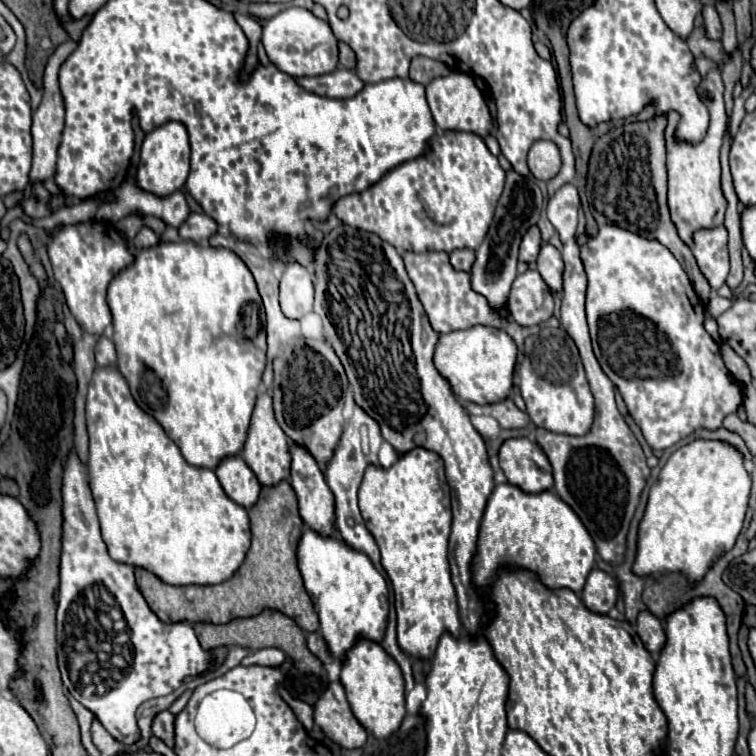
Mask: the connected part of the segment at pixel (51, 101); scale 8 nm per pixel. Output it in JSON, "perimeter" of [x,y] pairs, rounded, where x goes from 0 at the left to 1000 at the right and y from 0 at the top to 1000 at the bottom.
{"perimeter":[[[97,53],[83,56],[81,61],[75,61],[75,66],[67,71],[62,90],[60,90],[60,103],[57,103],[57,132],[54,140],[44,148],[44,164],[41,164],[41,180],[44,180],[44,220],[38,228],[38,241],[60,241],[65,235],[73,233],[75,228],[75,196],[81,190],[81,175],[83,175],[83,161],[86,161],[86,143],[83,143],[83,130],[78,122],[78,108],[75,108],[75,98],[81,85],[99,69],[102,58]]]}

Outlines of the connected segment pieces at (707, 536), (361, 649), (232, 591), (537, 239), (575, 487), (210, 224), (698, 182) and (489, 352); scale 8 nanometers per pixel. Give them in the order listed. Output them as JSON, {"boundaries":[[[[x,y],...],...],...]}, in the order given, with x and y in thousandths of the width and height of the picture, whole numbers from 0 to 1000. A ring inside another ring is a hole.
{"boundaries":[[[[919,582],[888,601],[882,614],[874,619],[869,640],[858,648],[853,680],[845,690],[843,704],[843,733],[837,743],[837,759],[864,762],[898,757],[911,770],[925,770],[935,754],[970,725],[988,677],[988,661],[993,648],[991,624],[983,619],[980,601],[951,582]]],[[[475,847],[456,868],[451,878],[451,905],[456,907],[459,926],[478,960],[499,979],[509,979],[525,968],[538,937],[536,937],[536,902],[530,884],[520,870],[496,849]]],[[[372,635],[364,643],[348,643],[345,656],[337,669],[329,672],[329,685],[335,690],[332,696],[332,725],[324,735],[324,743],[316,749],[313,759],[308,759],[303,767],[282,775],[226,775],[213,770],[205,759],[197,754],[181,751],[181,772],[187,778],[187,786],[202,804],[202,810],[216,823],[279,823],[279,825],[298,825],[306,817],[324,817],[324,815],[340,815],[351,804],[369,807],[388,817],[403,836],[419,836],[422,833],[422,817],[414,804],[414,796],[409,786],[401,778],[398,757],[393,751],[393,717],[401,704],[401,688],[393,675],[393,659],[380,635]],[[364,672],[374,672],[377,683],[369,690],[361,693],[343,693],[343,685],[348,677],[364,677]]],[[[702,299],[694,310],[694,315],[689,317],[689,325],[687,325],[687,344],[689,347],[708,347],[710,344],[710,336],[713,336],[713,323],[716,323],[716,310],[713,310],[713,302],[710,299]]],[[[753,241],[742,246],[724,267],[724,288],[739,307],[745,317],[745,397],[742,397],[742,434],[758,447],[761,458],[766,460],[776,503],[782,519],[787,524],[787,558],[782,569],[771,577],[753,577],[753,574],[731,574],[721,566],[710,566],[710,587],[726,606],[731,616],[734,643],[731,651],[758,672],[758,677],[769,685],[774,698],[779,701],[792,735],[806,743],[808,749],[821,746],[827,735],[827,706],[832,701],[832,690],[837,677],[845,667],[848,648],[858,632],[858,616],[853,611],[853,601],[848,587],[832,569],[829,558],[819,548],[813,537],[813,513],[803,495],[795,489],[779,450],[779,434],[774,423],[774,381],[776,365],[771,357],[771,347],[766,339],[766,325],[761,317],[763,302],[763,280],[766,280],[766,255],[763,249]]],[[[253,280],[250,288],[234,302],[239,317],[253,317],[253,320],[271,320],[279,310],[287,307],[287,296],[282,294],[282,288],[271,286],[271,283],[261,283]]],[[[940,90],[933,101],[927,101],[927,108],[922,114],[925,130],[933,135],[938,146],[938,169],[935,177],[927,188],[919,193],[898,185],[893,180],[899,152],[894,147],[882,151],[882,172],[880,172],[880,185],[882,185],[882,230],[884,253],[882,266],[888,275],[888,291],[898,304],[898,312],[914,325],[914,310],[922,302],[943,302],[956,294],[956,283],[962,278],[962,265],[954,251],[954,217],[951,217],[951,198],[959,183],[959,175],[964,172],[964,153],[959,148],[959,135],[956,135],[956,106],[951,90]]],[[[626,431],[618,437],[581,442],[573,479],[604,526],[628,534],[652,534],[671,526],[671,519],[679,511],[684,458],[668,437],[649,431]]]]}

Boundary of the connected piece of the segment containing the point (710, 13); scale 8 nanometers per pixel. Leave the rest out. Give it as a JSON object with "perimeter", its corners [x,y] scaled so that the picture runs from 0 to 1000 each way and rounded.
{"perimeter":[[[930,8],[930,37],[933,37],[935,50],[940,53],[954,50],[954,29],[951,29],[951,19],[946,8]]]}

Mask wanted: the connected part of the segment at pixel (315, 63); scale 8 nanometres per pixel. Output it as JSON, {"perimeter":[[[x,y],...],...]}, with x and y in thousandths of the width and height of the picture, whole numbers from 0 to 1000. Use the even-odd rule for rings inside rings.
{"perimeter":[[[388,8],[356,24],[348,34],[345,56],[356,79],[382,101],[425,101],[440,95],[448,85],[448,53],[438,42],[438,34],[403,11]]]}

